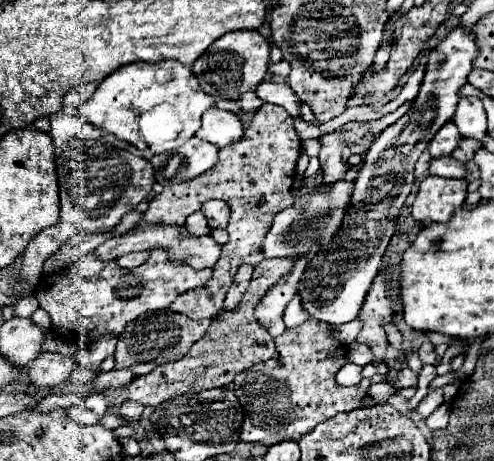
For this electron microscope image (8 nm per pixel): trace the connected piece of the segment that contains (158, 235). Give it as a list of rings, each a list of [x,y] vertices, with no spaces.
[[[136,225],[132,231],[128,231],[126,235],[118,235],[108,239],[106,243],[102,243],[96,249],[96,255],[102,261],[112,261],[118,259],[120,255],[132,253],[132,251],[152,251],[152,249],[164,249],[170,253],[172,259],[176,261],[184,261],[188,263],[192,269],[206,269],[206,267],[214,267],[216,261],[220,259],[220,245],[212,239],[212,235],[202,235],[196,237],[192,233],[188,233],[188,229],[182,227],[170,227],[170,225]]]

